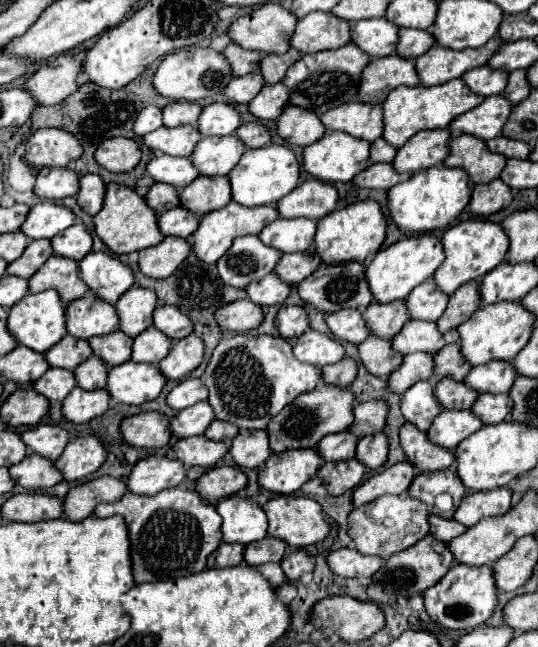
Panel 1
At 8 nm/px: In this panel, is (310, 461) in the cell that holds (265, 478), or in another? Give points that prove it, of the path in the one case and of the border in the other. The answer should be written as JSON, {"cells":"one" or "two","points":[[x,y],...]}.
{"cells":"one","points":[[288,466],[309,460]]}

